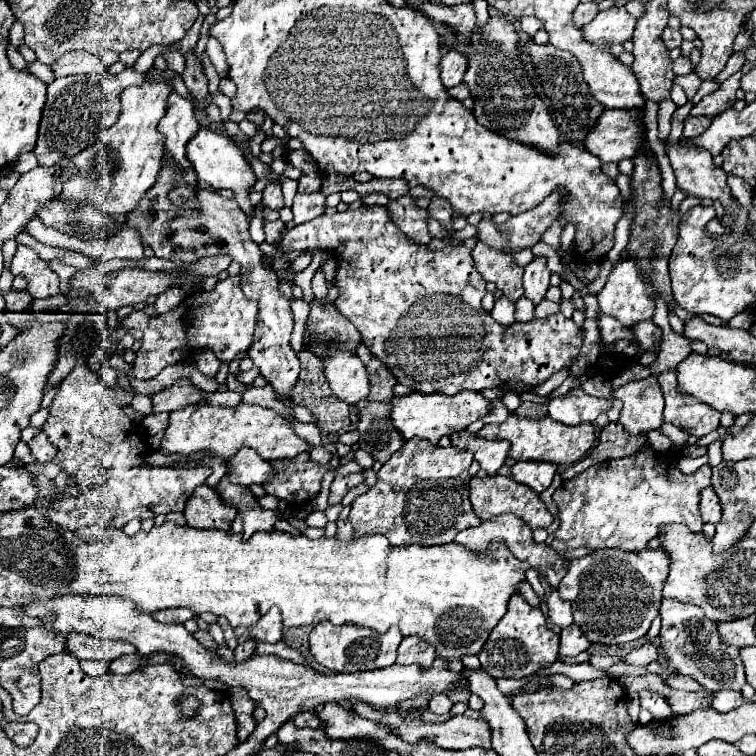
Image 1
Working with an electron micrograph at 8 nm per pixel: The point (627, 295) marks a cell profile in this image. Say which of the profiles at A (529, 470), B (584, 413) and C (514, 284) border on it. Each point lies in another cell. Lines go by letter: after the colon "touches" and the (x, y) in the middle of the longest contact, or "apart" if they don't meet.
A: apart
B: apart
C: apart

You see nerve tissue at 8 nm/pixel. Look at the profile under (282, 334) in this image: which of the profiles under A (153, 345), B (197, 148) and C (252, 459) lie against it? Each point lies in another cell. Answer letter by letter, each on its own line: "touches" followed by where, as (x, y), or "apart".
A: touches (256, 314)
B: touches (239, 207)
C: apart

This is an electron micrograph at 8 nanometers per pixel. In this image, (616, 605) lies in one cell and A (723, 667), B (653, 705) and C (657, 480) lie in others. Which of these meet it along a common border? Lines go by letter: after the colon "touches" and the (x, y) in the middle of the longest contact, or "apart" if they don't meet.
A: touches (660, 606)
B: apart
C: touches (620, 549)

